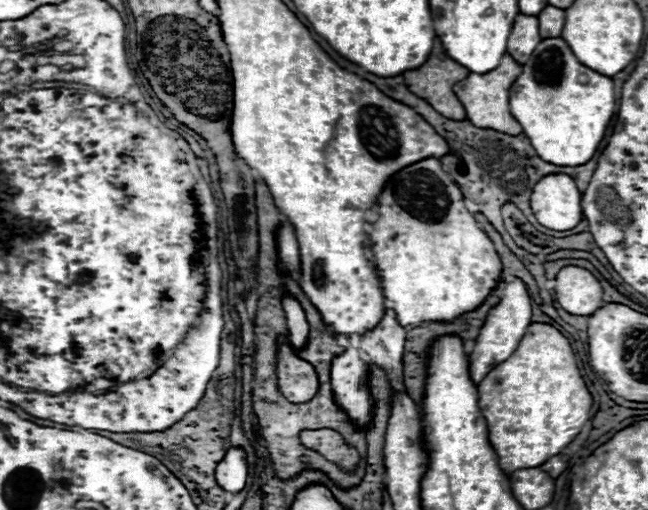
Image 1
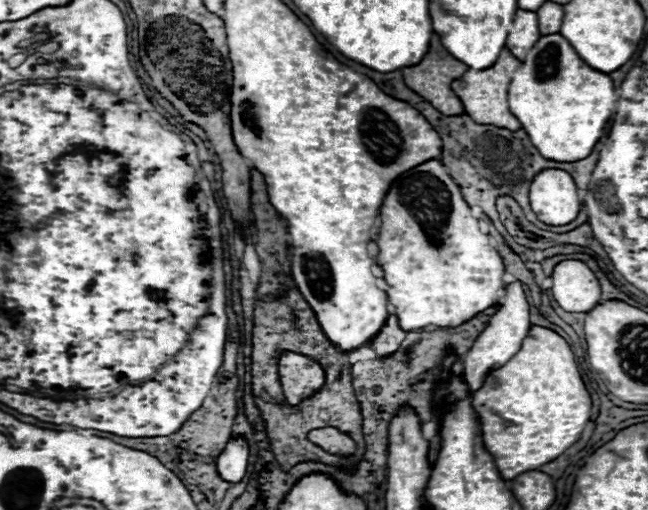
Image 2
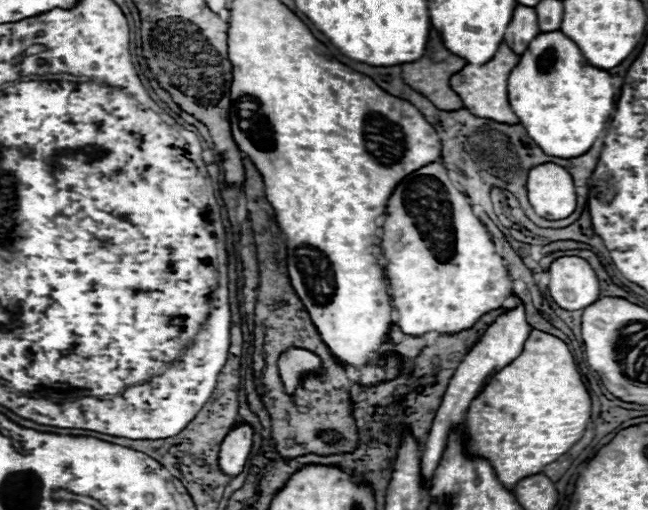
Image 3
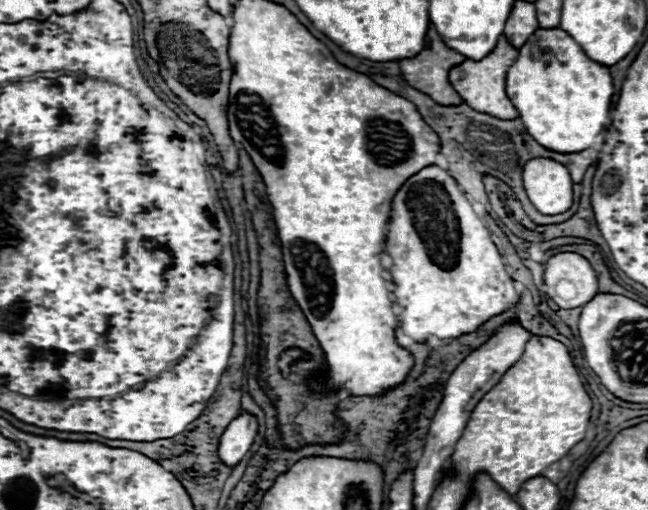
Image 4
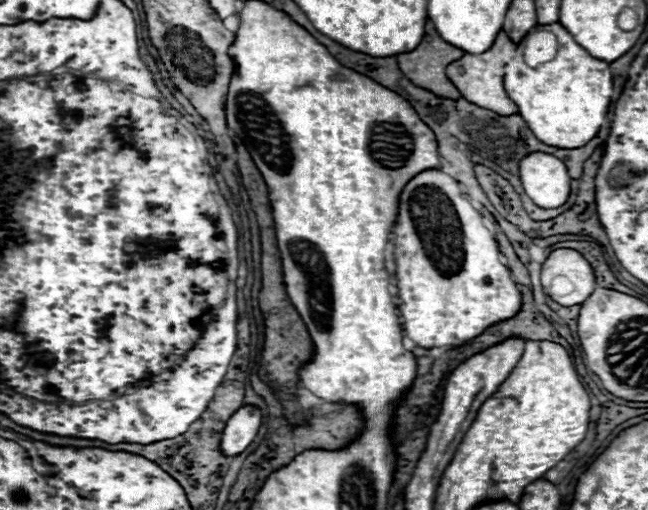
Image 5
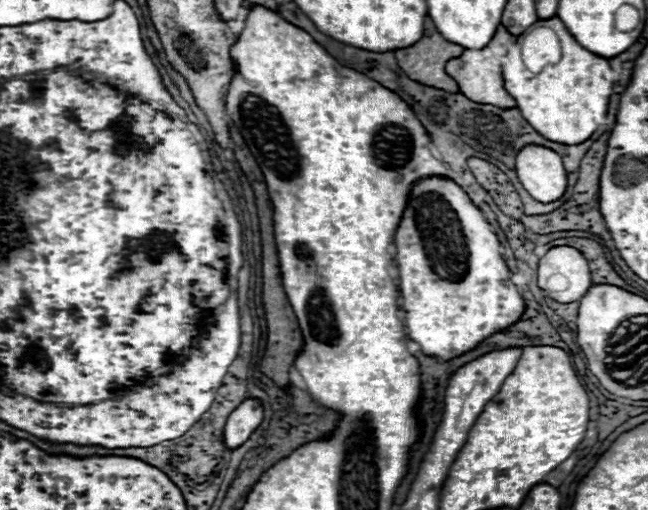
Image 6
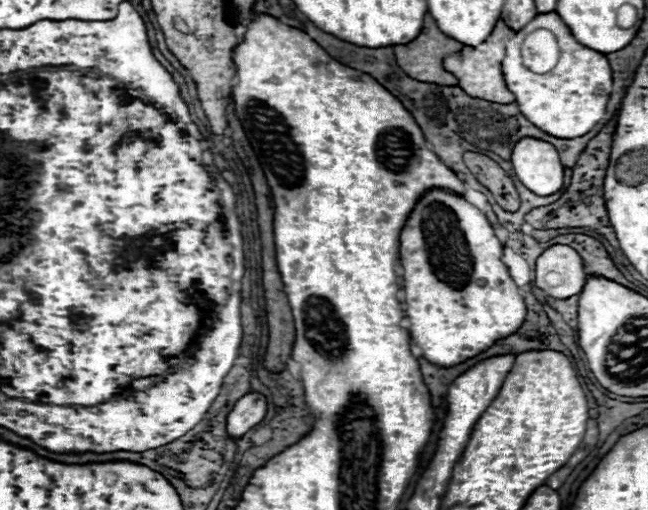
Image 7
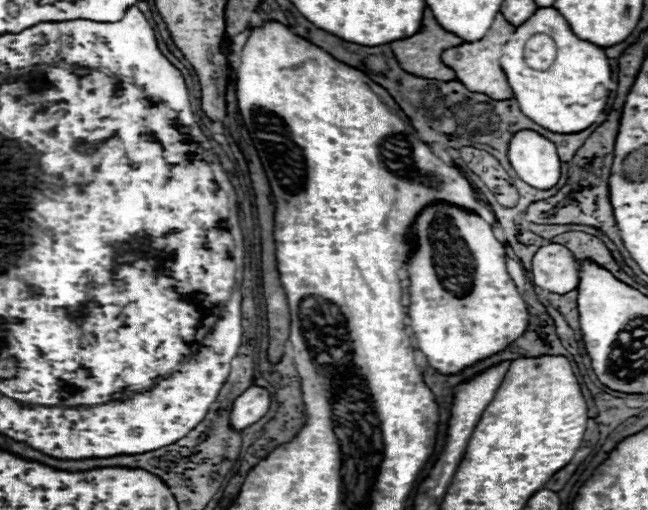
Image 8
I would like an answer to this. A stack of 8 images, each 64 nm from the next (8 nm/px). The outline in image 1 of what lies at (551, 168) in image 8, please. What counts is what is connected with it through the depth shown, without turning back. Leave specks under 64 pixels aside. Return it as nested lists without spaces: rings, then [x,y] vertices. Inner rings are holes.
[[[548,174],[534,188],[530,204],[536,220],[552,230],[574,228],[582,218],[582,192],[568,174]]]

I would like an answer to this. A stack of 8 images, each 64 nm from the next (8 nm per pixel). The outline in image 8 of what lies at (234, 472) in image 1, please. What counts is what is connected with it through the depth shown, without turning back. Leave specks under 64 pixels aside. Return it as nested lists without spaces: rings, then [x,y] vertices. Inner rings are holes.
[[[252,384],[250,388],[246,388],[246,392],[242,392],[242,396],[234,400],[230,424],[236,430],[244,430],[246,426],[260,420],[268,412],[268,408],[270,408],[270,392],[262,386]]]

